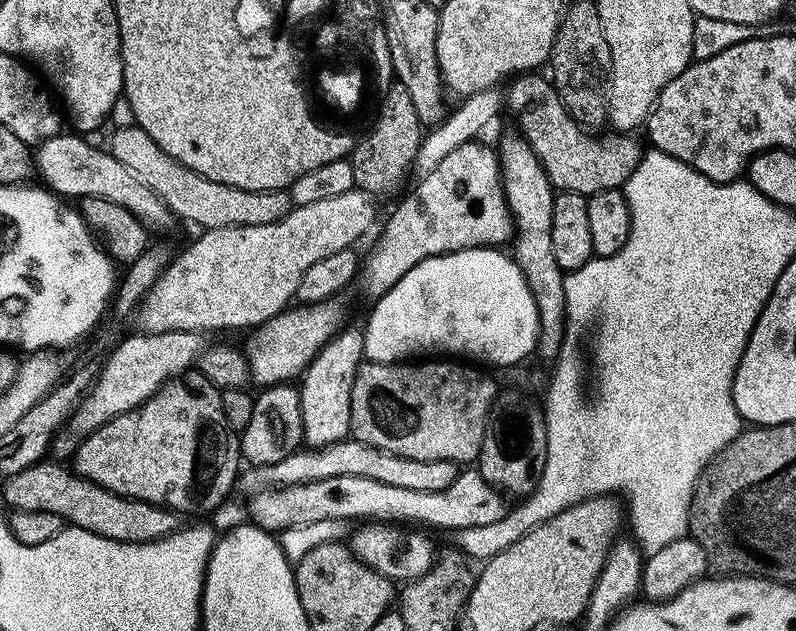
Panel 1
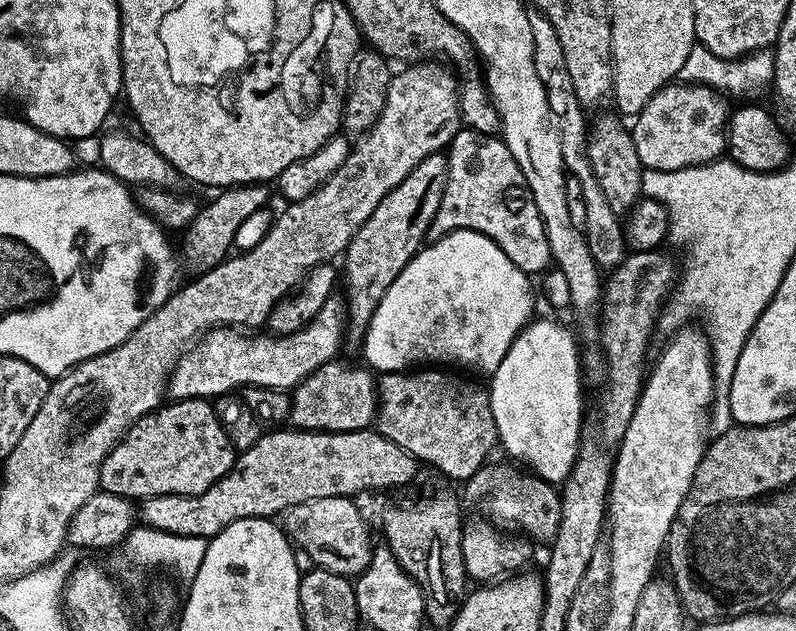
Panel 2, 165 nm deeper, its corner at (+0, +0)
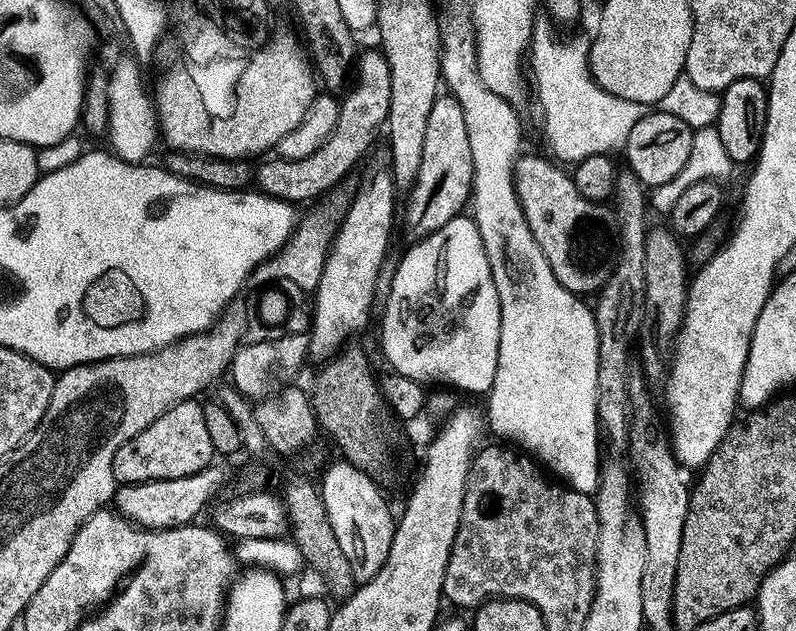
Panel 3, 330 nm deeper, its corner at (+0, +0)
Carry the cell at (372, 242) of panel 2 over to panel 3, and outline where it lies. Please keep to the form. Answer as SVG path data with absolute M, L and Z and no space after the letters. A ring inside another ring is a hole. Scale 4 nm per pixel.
M451 94L437 95L430 108L429 120L426 122L425 142L422 146L421 165L418 166L416 180L407 193L408 205L404 208L404 232L409 236L409 241L417 242L428 237L455 216L461 215L469 203L472 195L472 155L470 138L466 134L465 111L460 101Z

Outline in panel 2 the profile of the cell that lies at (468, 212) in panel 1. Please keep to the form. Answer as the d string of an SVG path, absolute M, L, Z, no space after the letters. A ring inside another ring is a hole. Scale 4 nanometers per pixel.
M465 127L452 137L446 155L448 177L438 214L434 214L434 222L428 227L427 239L441 240L446 234L458 230L481 232L493 240L525 275L547 271L552 255L544 223L526 186L526 178L503 139L499 135L487 136Z

